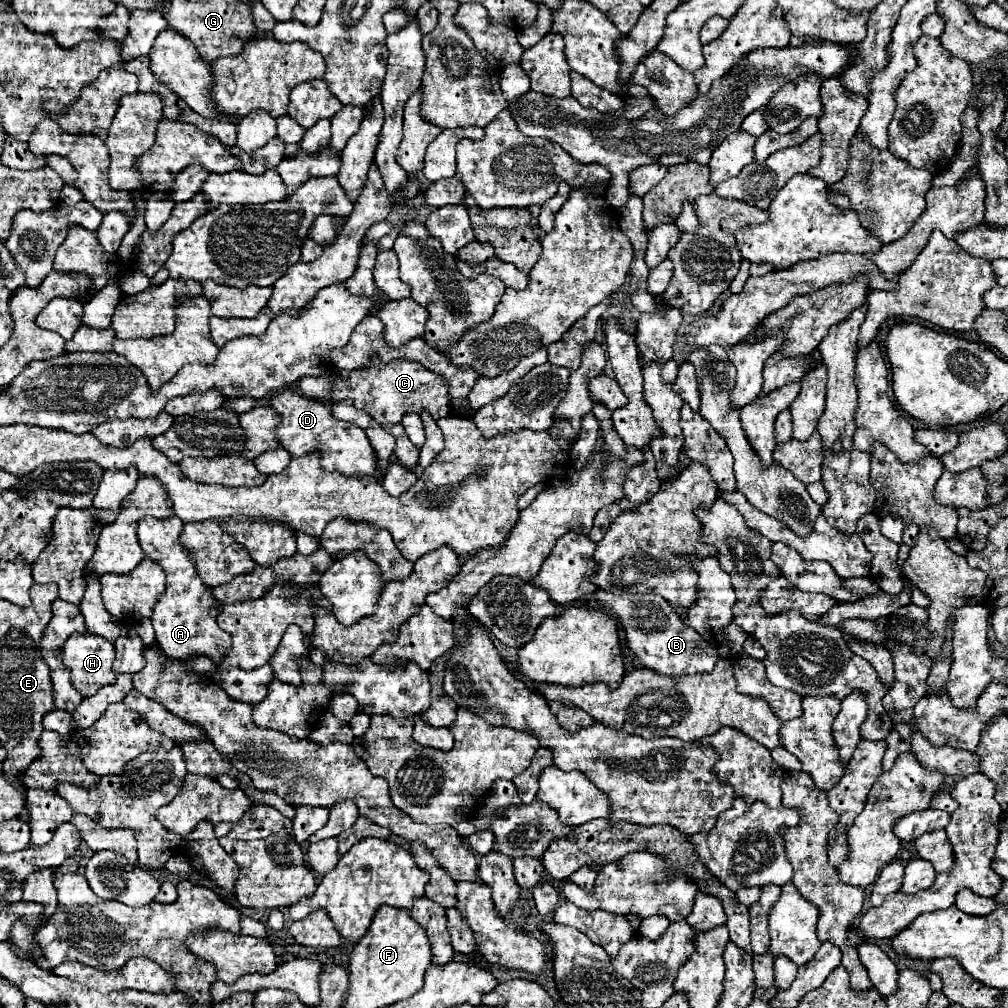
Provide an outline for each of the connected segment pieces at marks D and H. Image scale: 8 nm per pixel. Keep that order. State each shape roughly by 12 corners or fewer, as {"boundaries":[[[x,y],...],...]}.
{"boundaries":[[[287,388],[271,396],[291,456],[321,452],[327,472],[381,480],[363,428]],[[75,634],[63,662],[83,696],[113,684],[115,646]]]}

